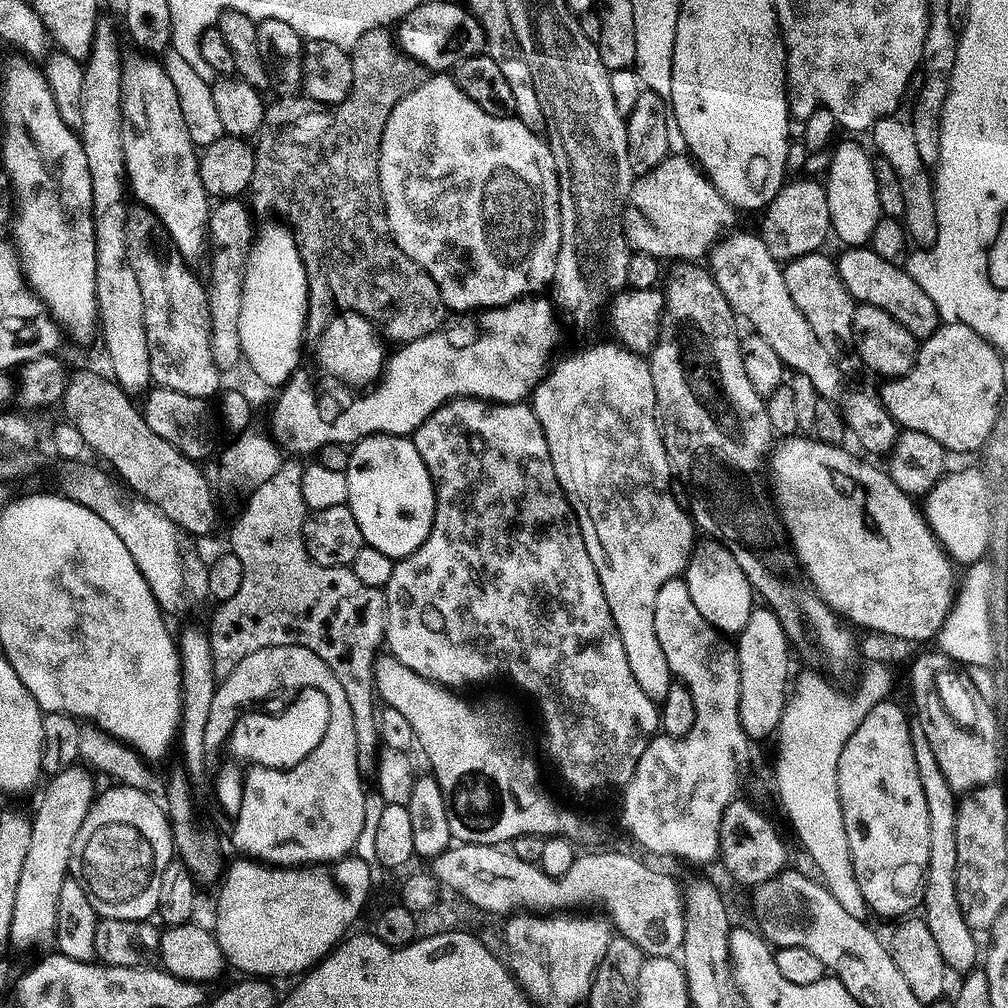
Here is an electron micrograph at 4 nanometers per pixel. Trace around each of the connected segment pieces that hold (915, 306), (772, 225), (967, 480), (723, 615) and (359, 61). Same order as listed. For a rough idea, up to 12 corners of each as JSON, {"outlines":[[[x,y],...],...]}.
{"outlines":[[[871,247],[838,256],[857,305],[886,310],[917,341],[942,326],[938,306],[901,265]],[[796,178],[763,213],[766,250],[781,262],[833,235],[827,187]],[[981,469],[953,471],[922,504],[957,565],[978,563],[991,532]],[[697,543],[686,579],[702,618],[746,630],[752,583],[727,544]],[[379,28],[335,107],[277,99],[255,211],[285,216],[308,327],[357,312],[397,345],[442,290],[392,235],[382,134],[425,68]]]}

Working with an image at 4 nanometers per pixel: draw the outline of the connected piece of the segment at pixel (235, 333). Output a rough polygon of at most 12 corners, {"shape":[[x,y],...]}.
{"shape":[[240,198],[208,217],[211,352],[243,363],[242,306],[252,216]]}

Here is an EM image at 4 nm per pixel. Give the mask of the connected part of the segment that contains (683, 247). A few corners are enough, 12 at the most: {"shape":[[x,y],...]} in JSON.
{"shape":[[672,154],[632,185],[628,243],[703,261],[737,227],[703,171]]}

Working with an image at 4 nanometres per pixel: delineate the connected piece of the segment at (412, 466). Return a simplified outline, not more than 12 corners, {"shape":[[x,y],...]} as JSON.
{"shape":[[411,439],[355,445],[347,506],[365,545],[405,560],[436,488]]}

